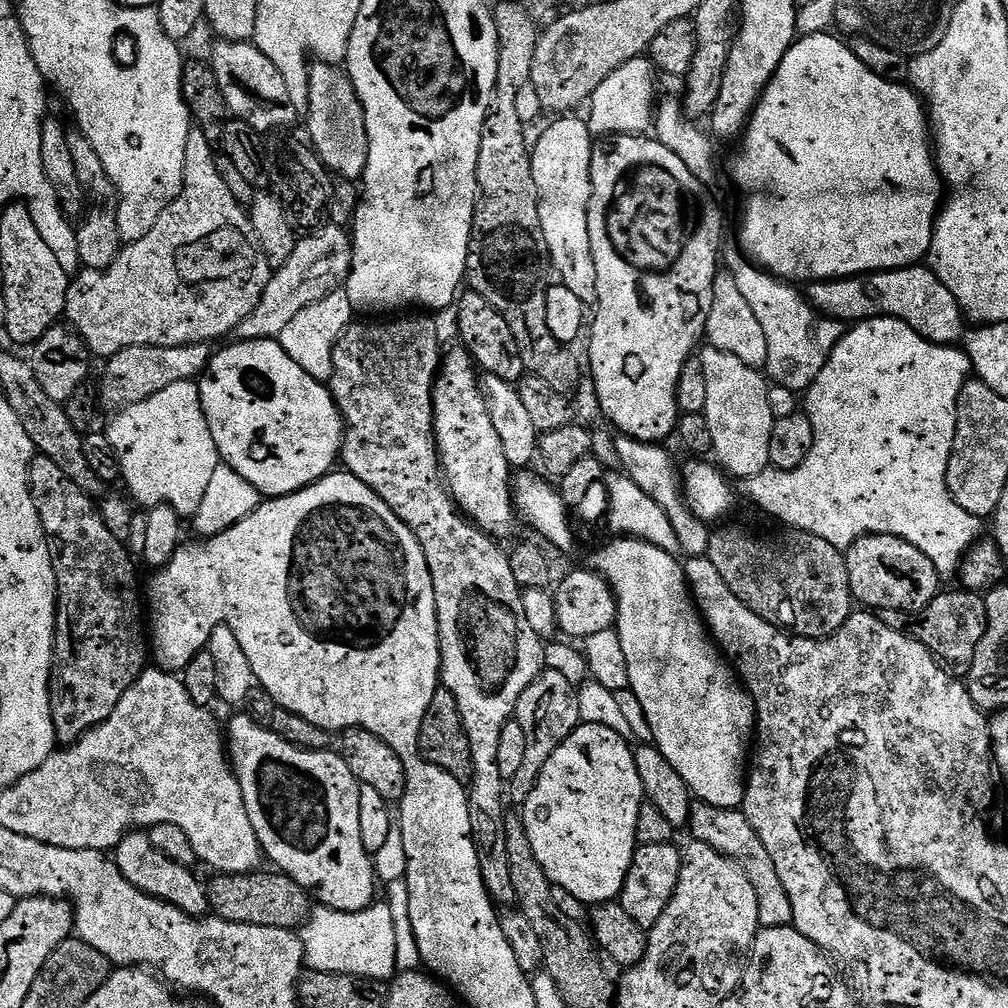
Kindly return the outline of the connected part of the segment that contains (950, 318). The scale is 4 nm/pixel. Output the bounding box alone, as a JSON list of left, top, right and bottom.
[807,266,966,346]

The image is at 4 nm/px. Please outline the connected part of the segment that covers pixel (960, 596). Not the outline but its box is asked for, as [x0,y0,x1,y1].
[878,591,986,677]

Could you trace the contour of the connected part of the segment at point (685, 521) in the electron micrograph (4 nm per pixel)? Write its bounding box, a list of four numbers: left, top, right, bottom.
[616,435,706,557]

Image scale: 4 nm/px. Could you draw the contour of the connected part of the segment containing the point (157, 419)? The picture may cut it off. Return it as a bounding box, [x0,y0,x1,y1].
[106,382,222,518]

